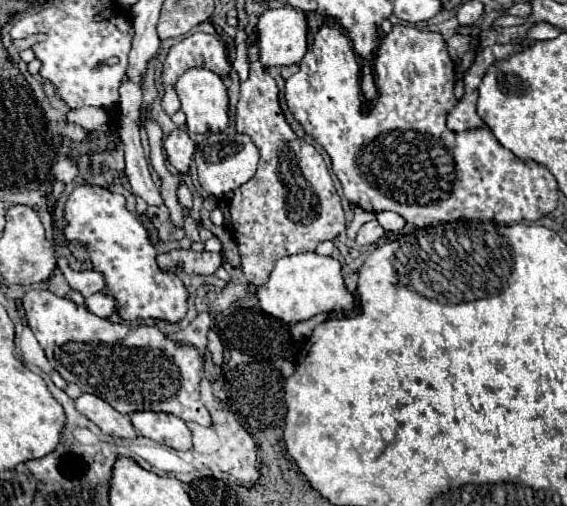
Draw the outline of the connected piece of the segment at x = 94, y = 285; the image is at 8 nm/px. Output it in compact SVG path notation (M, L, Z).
M59 259L59 267L63 267L63 275L71 289L79 291L83 297L91 297L93 293L103 291L103 277L97 271L73 271L69 269L65 259Z

